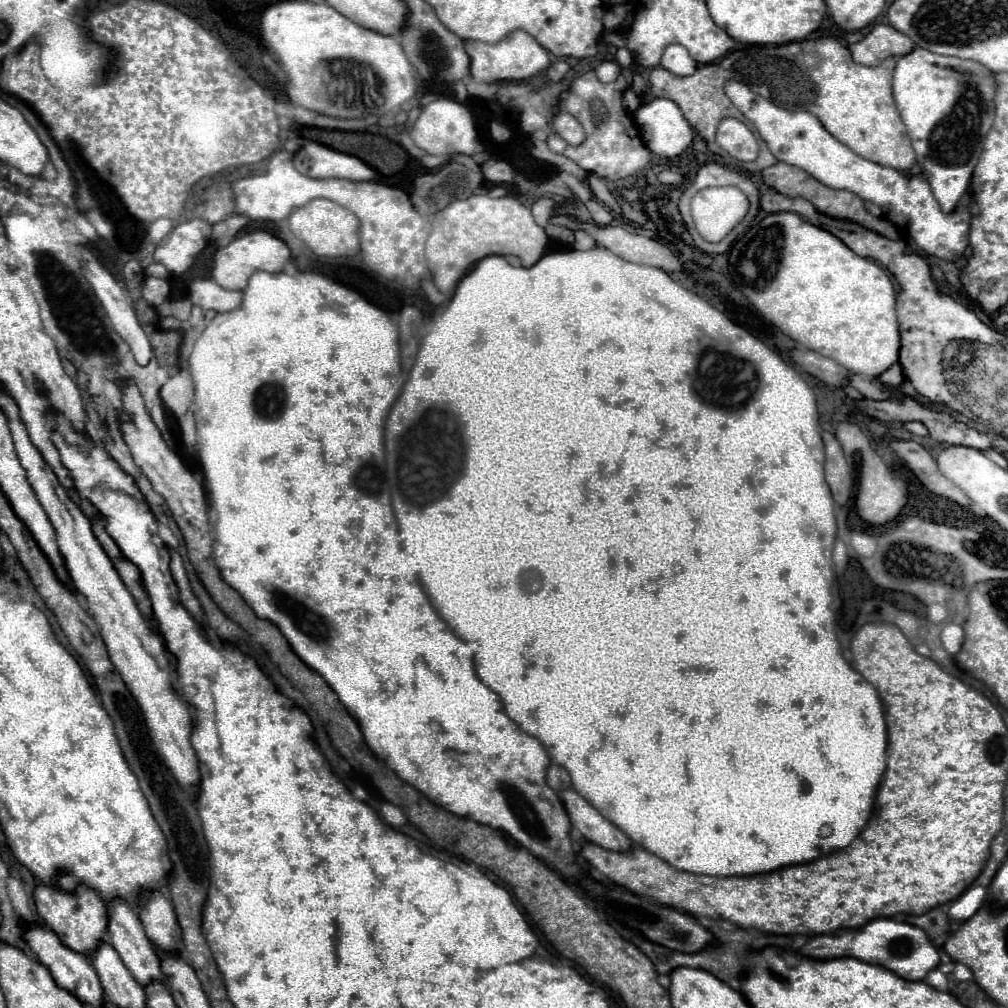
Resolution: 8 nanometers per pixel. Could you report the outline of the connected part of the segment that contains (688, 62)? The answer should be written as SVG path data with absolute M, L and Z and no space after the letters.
M671 44L665 48L661 66L677 76L691 76L697 70L697 62L689 56L687 48L683 48L681 44Z

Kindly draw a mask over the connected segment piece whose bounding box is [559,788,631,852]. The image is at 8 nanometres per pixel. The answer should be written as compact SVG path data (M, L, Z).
M573 788L559 792L559 798L571 818L573 828L579 830L585 840L615 852L627 852L631 848L631 840L619 828L615 828L615 824L611 824L605 816L601 816Z

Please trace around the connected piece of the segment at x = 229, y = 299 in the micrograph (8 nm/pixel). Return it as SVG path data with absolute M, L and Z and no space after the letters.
M199 278L189 284L189 300L203 310L229 312L241 304L241 290L225 290L211 278Z

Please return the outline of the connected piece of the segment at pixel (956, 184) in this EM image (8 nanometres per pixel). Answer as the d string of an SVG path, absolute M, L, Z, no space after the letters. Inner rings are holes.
M915 46L907 56L899 56L893 72L893 98L901 120L907 128L911 144L917 152L917 164L927 176L935 198L941 204L943 212L953 212L959 198L967 192L973 168L979 160L983 140L995 118L995 76L989 68L975 60L963 60L957 56L941 56L927 52L925 48Z

